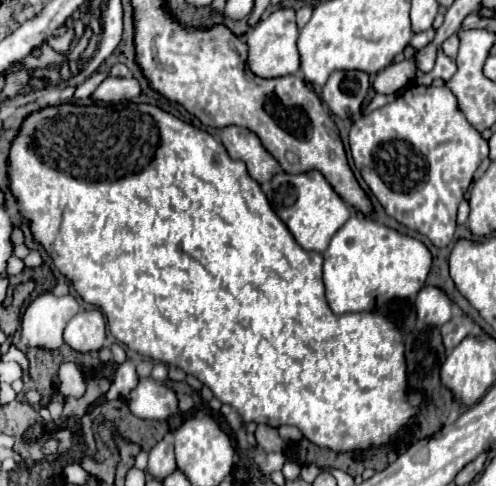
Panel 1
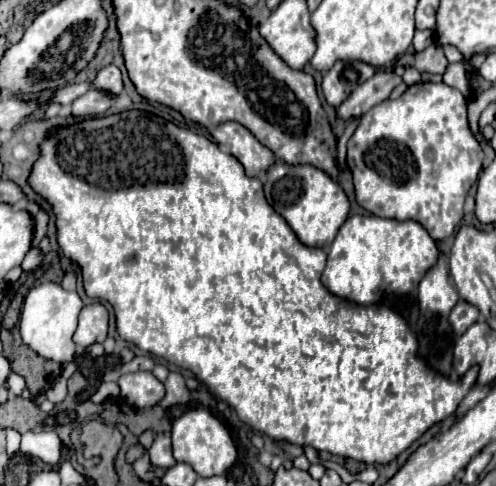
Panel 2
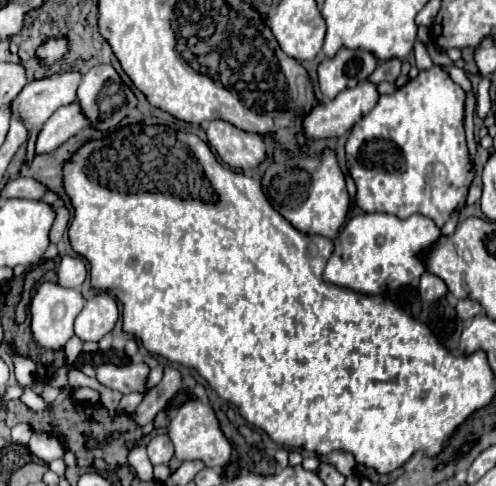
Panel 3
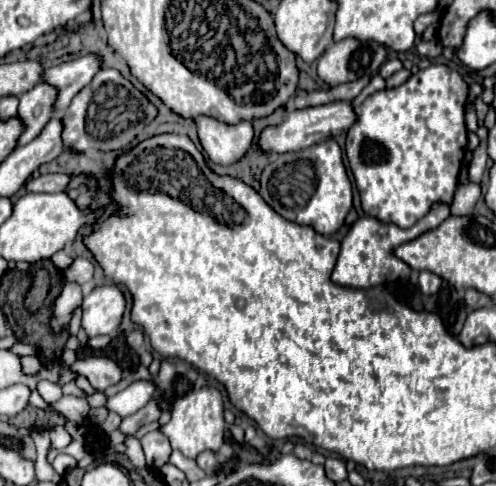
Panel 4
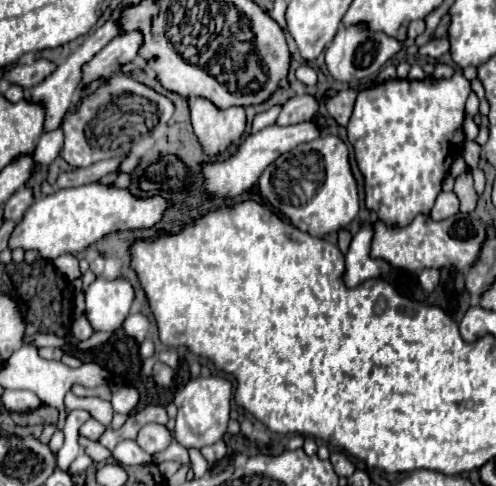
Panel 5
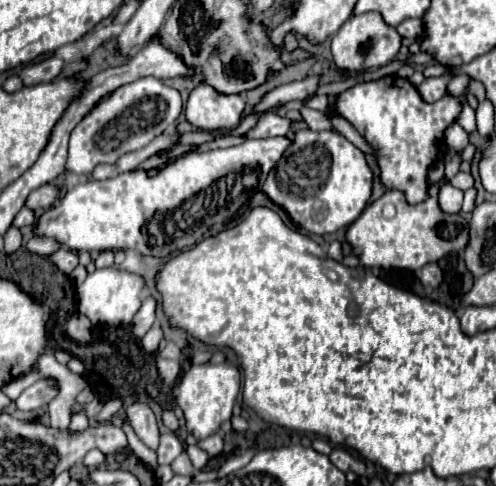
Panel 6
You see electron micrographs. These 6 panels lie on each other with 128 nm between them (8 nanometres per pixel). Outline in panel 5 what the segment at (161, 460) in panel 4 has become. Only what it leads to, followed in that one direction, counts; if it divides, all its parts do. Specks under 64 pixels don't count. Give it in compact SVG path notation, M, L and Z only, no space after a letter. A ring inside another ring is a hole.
M146 424L144 428L140 428L138 432L138 446L148 452L148 454L158 454L162 452L168 444L170 444L170 432L166 430L166 426L160 424Z

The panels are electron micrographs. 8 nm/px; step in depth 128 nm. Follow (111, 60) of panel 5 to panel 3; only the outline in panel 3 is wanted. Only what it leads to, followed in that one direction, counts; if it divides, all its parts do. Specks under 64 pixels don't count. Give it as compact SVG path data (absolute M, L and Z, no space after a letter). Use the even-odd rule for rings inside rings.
M68 70L32 80L18 96L20 118L30 126L42 126L58 108L76 100L80 78L78 70Z

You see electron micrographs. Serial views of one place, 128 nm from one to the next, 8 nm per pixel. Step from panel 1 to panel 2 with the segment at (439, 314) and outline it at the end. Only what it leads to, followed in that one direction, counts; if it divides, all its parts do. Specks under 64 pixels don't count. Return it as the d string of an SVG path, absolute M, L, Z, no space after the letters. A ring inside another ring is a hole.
M440 253L438 264L432 266L418 285L418 304L422 312L450 314L458 302L458 292L448 276L448 258Z

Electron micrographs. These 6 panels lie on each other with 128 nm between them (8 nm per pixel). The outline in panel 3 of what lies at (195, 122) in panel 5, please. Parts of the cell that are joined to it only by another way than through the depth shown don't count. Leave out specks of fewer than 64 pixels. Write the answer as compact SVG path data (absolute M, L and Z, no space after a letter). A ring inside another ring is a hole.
M212 120L206 126L208 146L230 168L250 170L264 160L264 142L260 134L244 132L224 120Z

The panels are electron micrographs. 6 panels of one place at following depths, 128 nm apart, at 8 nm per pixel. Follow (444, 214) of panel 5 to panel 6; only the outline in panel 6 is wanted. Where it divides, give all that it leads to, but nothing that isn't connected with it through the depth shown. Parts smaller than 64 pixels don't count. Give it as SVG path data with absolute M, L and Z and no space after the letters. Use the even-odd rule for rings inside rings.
M444 184L440 188L440 196L438 196L438 204L444 212L448 214L458 214L460 206L462 206L462 190L454 188L452 184Z

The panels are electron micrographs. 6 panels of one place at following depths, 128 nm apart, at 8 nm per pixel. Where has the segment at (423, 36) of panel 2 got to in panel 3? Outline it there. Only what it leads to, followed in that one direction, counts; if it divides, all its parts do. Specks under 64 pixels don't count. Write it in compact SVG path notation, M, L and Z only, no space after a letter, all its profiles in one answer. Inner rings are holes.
M416 42L414 52L416 52L416 66L418 66L418 69L428 70L432 66L432 60L430 60L430 56L426 52L426 46L422 42Z

